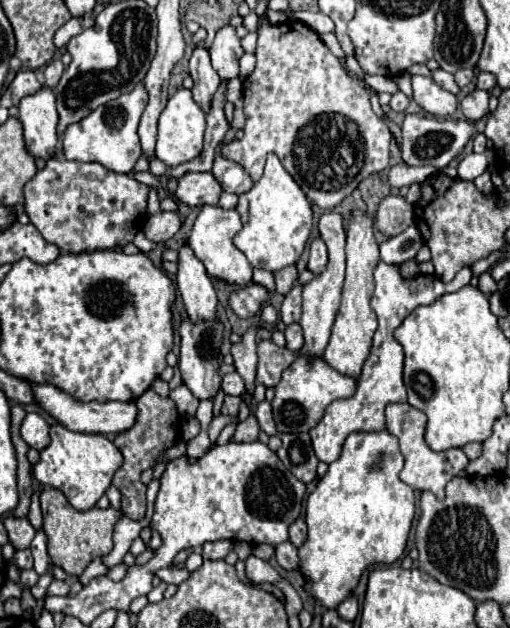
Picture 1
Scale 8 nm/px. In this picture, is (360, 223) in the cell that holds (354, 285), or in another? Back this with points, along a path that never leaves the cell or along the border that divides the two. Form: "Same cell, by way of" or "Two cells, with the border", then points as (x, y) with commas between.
Same cell, by way of (358, 282), (357, 256)

